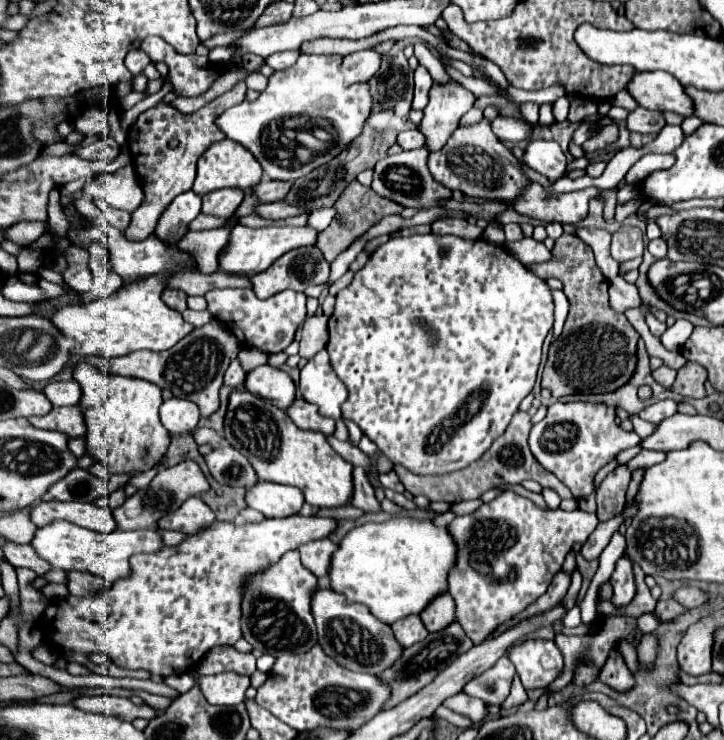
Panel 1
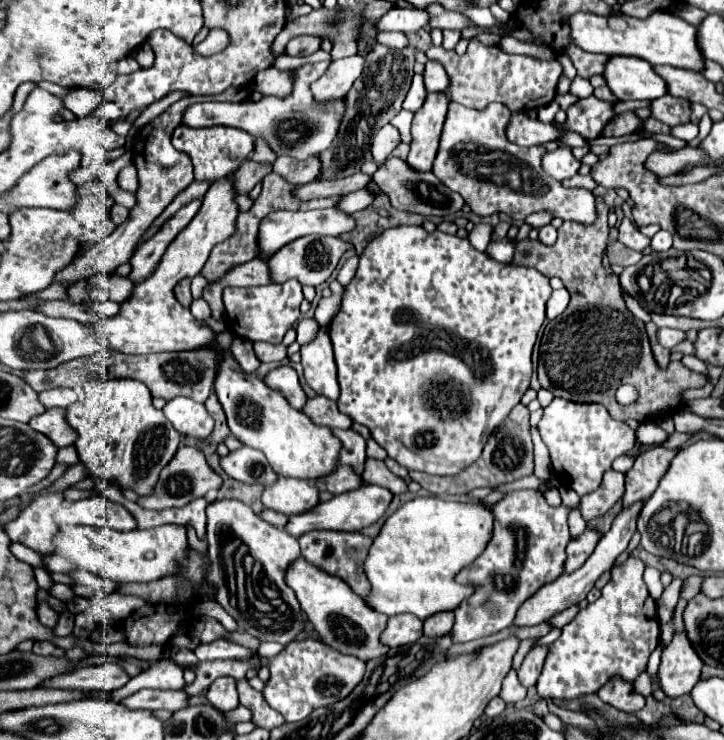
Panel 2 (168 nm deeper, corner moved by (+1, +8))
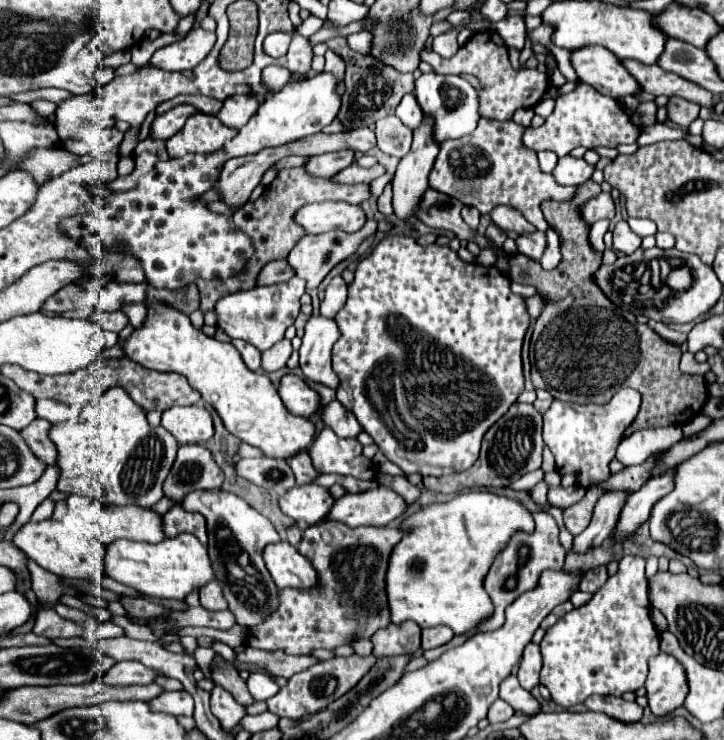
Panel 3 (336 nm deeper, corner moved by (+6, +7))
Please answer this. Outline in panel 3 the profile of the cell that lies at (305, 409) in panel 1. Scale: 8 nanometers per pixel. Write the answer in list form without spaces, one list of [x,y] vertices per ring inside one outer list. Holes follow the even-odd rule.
[[[332,401],[328,405],[322,405],[318,413],[320,413],[322,423],[326,427],[330,427],[332,431],[336,431],[340,437],[356,437],[362,431],[354,413],[348,413],[348,409],[344,409],[340,405],[340,401]]]

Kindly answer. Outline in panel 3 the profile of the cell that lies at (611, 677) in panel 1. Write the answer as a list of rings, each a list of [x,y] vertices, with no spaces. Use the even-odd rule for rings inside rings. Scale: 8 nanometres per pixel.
[[[590,697],[586,703],[584,703],[590,711],[602,711],[614,719],[620,719],[620,721],[640,721],[642,717],[642,707],[638,703],[630,703],[630,701],[624,701],[622,697]]]

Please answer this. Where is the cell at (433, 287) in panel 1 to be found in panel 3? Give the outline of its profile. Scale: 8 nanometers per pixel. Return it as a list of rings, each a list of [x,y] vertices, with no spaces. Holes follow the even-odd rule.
[[[386,235],[368,257],[364,257],[354,273],[354,281],[348,285],[348,301],[336,315],[336,325],[340,329],[340,339],[334,343],[332,349],[332,369],[340,379],[336,389],[336,399],[356,415],[362,429],[374,439],[380,451],[396,463],[406,475],[420,473],[420,475],[450,475],[452,471],[470,469],[470,465],[478,459],[480,443],[484,433],[494,425],[508,407],[516,401],[516,397],[524,391],[524,377],[522,377],[522,343],[526,331],[530,327],[530,315],[526,309],[526,299],[510,291],[510,279],[498,267],[484,267],[480,263],[466,263],[454,253],[448,245],[426,245],[422,247],[410,235]]]

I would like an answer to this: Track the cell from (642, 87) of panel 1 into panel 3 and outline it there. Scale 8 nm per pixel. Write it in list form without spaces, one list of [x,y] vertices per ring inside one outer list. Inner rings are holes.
[[[584,47],[572,51],[572,67],[582,83],[592,85],[596,91],[612,99],[638,95],[642,91],[636,77],[632,77],[622,61],[608,49]]]

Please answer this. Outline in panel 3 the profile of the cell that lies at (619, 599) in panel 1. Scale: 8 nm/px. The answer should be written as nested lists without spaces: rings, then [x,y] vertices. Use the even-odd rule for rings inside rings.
[[[626,555],[626,557],[622,557],[622,559],[620,559],[618,573],[612,575],[612,577],[608,577],[606,585],[604,585],[600,591],[596,591],[594,597],[592,597],[586,605],[582,605],[582,607],[578,607],[578,609],[572,609],[572,611],[566,613],[556,625],[552,625],[552,627],[546,631],[546,635],[544,635],[542,643],[540,643],[540,651],[542,651],[542,659],[544,659],[544,665],[542,665],[542,671],[540,671],[540,685],[544,685],[544,687],[550,691],[554,703],[558,703],[558,705],[562,705],[562,707],[566,707],[566,709],[584,703],[590,695],[618,695],[618,697],[620,697],[620,695],[626,693],[626,691],[636,691],[636,689],[640,689],[640,687],[644,685],[644,681],[646,681],[646,675],[648,675],[648,659],[660,651],[660,633],[658,633],[658,629],[654,627],[654,623],[652,623],[652,619],[650,619],[650,599],[648,599],[648,581],[646,581],[646,577],[644,577],[644,559],[642,559],[642,557],[636,557],[636,555]]]

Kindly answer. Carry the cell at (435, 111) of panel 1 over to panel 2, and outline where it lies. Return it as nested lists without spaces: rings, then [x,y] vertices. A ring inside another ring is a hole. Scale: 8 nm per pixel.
[[[429,94],[421,110],[413,118],[411,152],[407,164],[417,172],[429,172],[439,148],[439,134],[443,130],[449,98],[445,94]]]

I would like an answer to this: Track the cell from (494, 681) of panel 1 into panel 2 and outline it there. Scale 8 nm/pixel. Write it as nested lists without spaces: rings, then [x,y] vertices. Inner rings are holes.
[[[511,670],[505,680],[503,680],[503,690],[499,694],[503,700],[507,700],[507,704],[515,704],[519,700],[523,700],[527,696],[527,688],[521,686],[521,682],[517,680],[515,670]]]

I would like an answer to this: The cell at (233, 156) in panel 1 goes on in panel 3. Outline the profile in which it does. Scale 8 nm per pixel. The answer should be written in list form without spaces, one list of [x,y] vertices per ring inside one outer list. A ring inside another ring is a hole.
[[[200,113],[190,117],[186,125],[166,141],[166,149],[172,159],[182,159],[186,153],[208,155],[220,151],[236,133],[238,129],[226,127],[218,117]]]

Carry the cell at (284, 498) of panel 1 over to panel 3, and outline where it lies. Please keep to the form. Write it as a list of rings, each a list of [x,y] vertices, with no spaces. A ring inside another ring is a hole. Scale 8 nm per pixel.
[[[312,483],[288,489],[284,495],[278,497],[278,507],[294,521],[306,521],[308,525],[314,525],[328,515],[332,501],[334,499],[330,497],[328,489]]]

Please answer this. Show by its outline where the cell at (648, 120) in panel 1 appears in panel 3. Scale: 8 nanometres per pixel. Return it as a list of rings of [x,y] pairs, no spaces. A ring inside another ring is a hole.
[[[670,97],[668,105],[666,105],[666,111],[668,111],[668,119],[672,123],[676,123],[682,129],[688,129],[688,125],[698,117],[700,107],[696,103],[692,103],[692,101],[688,101],[688,99]]]

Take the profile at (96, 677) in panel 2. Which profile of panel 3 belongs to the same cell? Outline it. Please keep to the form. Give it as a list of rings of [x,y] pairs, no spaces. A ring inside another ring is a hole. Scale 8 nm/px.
[[[120,661],[114,663],[102,677],[100,681],[106,685],[148,685],[154,681],[158,673],[144,667],[138,661]]]

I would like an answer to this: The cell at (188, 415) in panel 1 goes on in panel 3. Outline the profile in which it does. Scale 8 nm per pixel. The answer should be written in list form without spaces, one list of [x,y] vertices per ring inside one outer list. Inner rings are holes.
[[[174,405],[162,413],[162,427],[168,429],[178,443],[204,443],[214,435],[212,415],[200,405]]]

